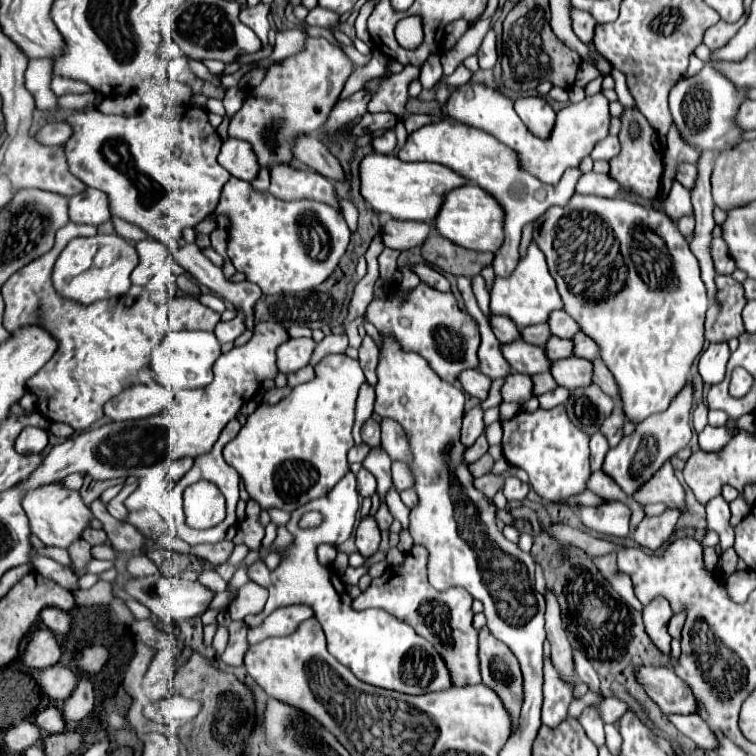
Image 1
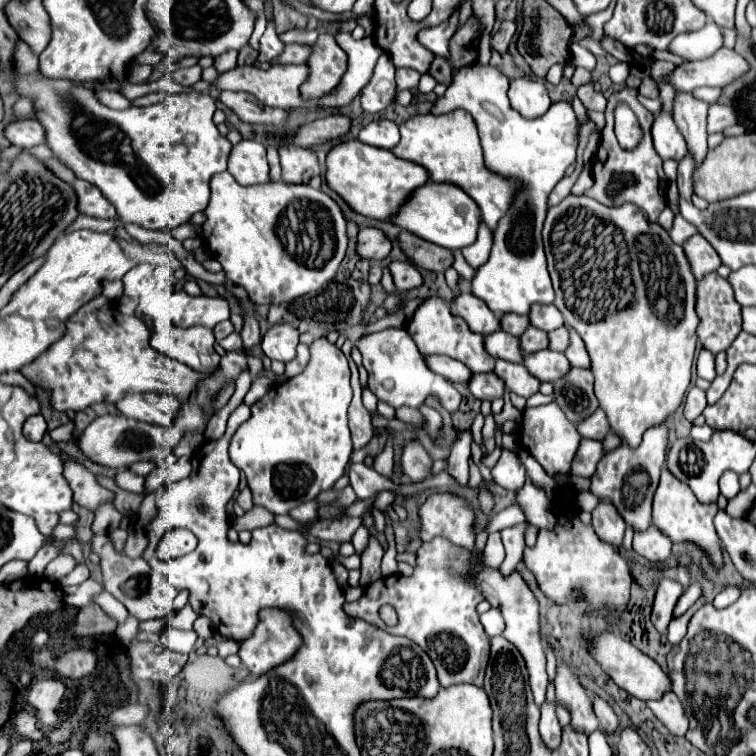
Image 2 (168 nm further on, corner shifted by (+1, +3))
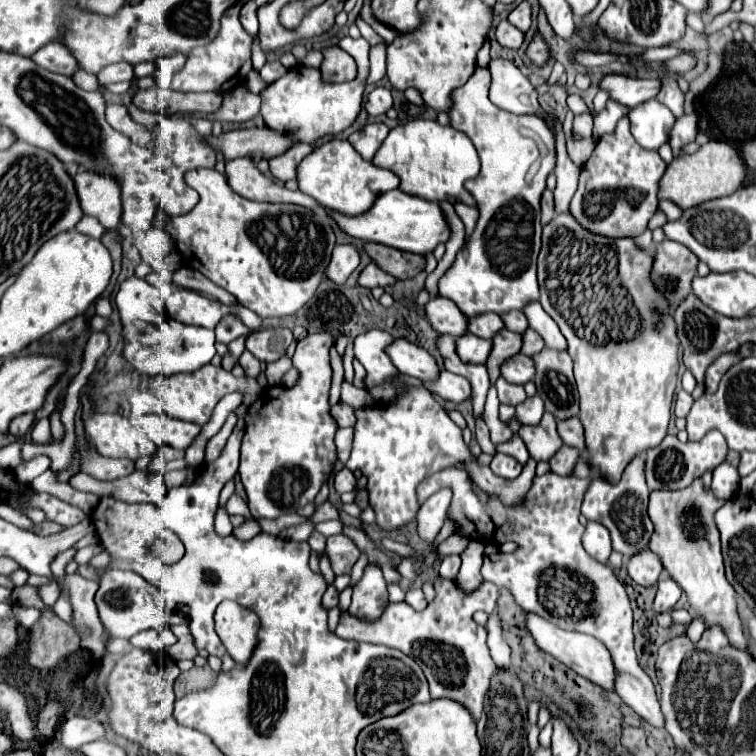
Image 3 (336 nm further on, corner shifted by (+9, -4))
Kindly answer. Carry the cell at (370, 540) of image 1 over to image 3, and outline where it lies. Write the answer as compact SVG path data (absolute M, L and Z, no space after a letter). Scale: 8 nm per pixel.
M367 565L363 579L353 587L353 603L349 613L357 619L377 621L381 619L385 607L389 605L387 599L387 583L383 579L381 569Z

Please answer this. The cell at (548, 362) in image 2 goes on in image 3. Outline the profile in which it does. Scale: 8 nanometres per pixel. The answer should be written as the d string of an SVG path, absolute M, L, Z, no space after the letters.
M513 355L513 359L507 359L505 363L501 363L501 377L509 383L517 383L517 385L525 385L527 381L531 381L535 375L535 367L531 357L527 355Z

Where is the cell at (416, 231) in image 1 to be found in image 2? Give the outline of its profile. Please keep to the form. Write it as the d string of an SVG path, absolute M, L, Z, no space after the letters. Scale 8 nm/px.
M363 228L357 238L357 254L367 260L383 260L391 252L391 240L379 228Z

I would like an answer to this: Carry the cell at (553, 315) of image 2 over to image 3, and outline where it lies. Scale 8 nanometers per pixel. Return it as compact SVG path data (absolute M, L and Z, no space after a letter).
M509 311L509 313L501 315L501 319L503 319L505 329L515 331L515 333L523 333L523 331L529 327L529 325L527 325L527 319L525 319L525 315L523 315L523 311Z

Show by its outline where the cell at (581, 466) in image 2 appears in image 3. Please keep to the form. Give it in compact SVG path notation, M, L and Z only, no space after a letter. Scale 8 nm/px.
M563 445L555 455L553 459L549 459L549 465L551 465L551 471L557 473L557 475L569 475L573 465L579 461L579 451L573 449L573 447L567 447Z

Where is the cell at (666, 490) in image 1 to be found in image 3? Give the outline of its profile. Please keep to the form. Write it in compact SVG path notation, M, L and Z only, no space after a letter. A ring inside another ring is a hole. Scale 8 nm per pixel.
M695 479L687 489L683 491L653 491L649 495L649 517L655 525L655 531L653 531L653 537L651 537L651 543L649 543L649 549L659 555L665 571L677 579L677 583L681 585L681 589L687 593L687 599L689 599L689 605L691 605L691 611L695 617L699 617L705 627L721 627L731 643L731 647L737 647L741 651L751 651L749 647L749 641L743 633L743 625L741 625L741 619L737 615L737 593L735 589L729 585L729 581L725 579L725 569L723 569L723 557L721 557L721 541L719 541L719 531L717 531L717 525L715 525L715 511L723 505L725 501L723 499L717 499L713 495L711 489L705 491L703 487L703 481L701 479ZM693 511L697 511L697 531L693 533L689 527L687 521L683 521L683 515L687 515L691 519L691 523L695 523L693 519Z

